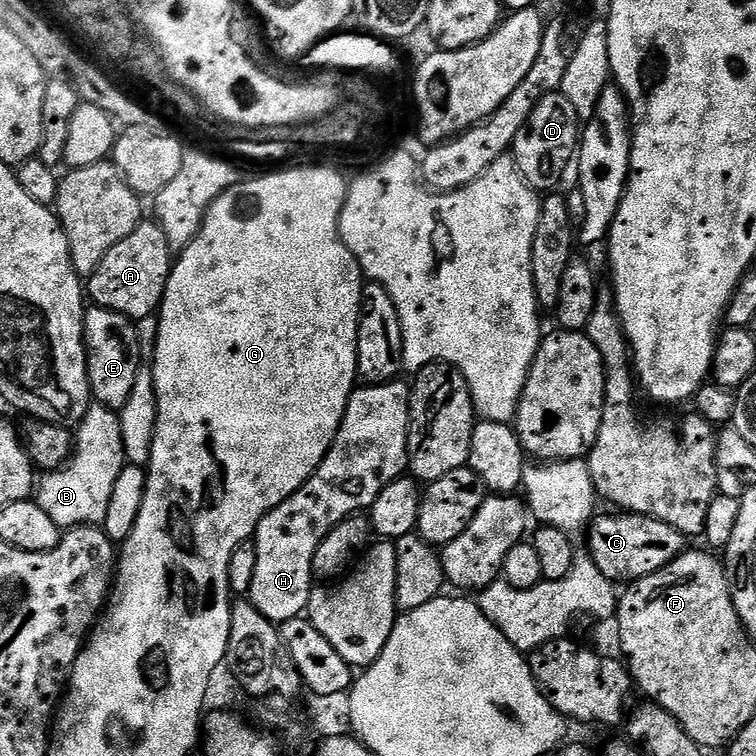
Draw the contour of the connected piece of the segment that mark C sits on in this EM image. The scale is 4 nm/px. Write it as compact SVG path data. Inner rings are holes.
M616 514L620 516L597 515L587 529L587 547L594 562L606 578L613 582L641 580L674 562L674 558L686 551L686 537L674 526L653 516Z

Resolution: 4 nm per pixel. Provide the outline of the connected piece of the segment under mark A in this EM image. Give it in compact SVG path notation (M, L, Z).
M145 219L134 234L126 234L86 280L86 296L95 307L114 310L139 322L159 309L172 272L174 249L166 242L166 234L155 219Z

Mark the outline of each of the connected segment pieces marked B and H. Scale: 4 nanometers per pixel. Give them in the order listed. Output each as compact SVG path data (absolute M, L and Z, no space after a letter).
M93 403L75 429L71 460L56 472L39 477L34 499L54 522L58 522L61 530L103 525L124 468L126 461L119 415L103 404Z
M397 378L389 384L369 384L353 391L332 448L316 473L293 496L286 498L286 502L267 512L256 528L254 543L258 566L254 566L254 582L247 599L268 620L283 622L305 615L314 587L314 554L326 534L334 530L338 522L371 509L372 503L378 498L378 494L382 494L385 486L391 480L399 480L405 475L408 468L408 403L412 400L412 389L402 381L403 379Z

